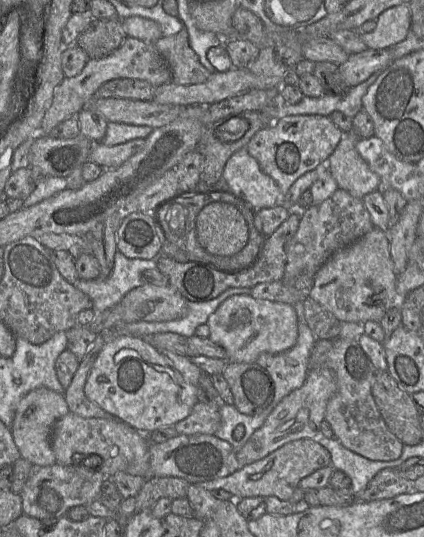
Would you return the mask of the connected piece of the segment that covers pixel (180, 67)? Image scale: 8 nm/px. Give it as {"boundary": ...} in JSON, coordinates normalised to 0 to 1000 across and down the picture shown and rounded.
{"boundary":[[[434,52],[410,67],[368,74],[361,84],[399,121],[406,136],[403,153],[422,158],[458,158],[483,153],[498,142],[450,91]]]}

